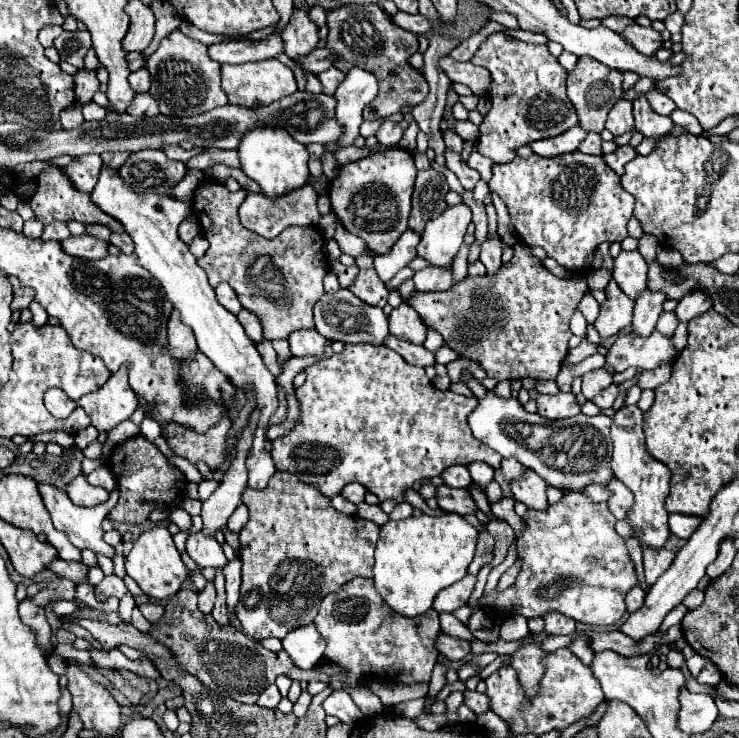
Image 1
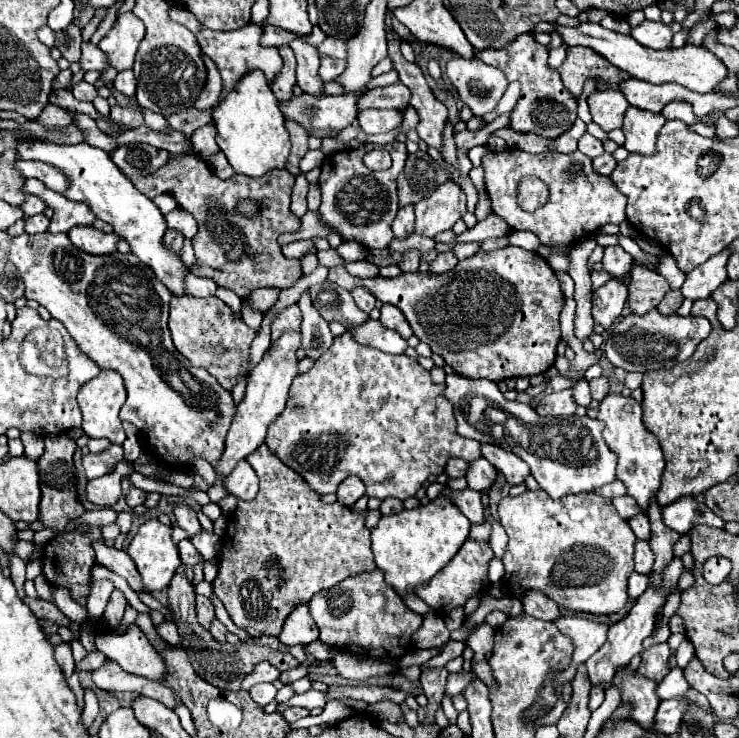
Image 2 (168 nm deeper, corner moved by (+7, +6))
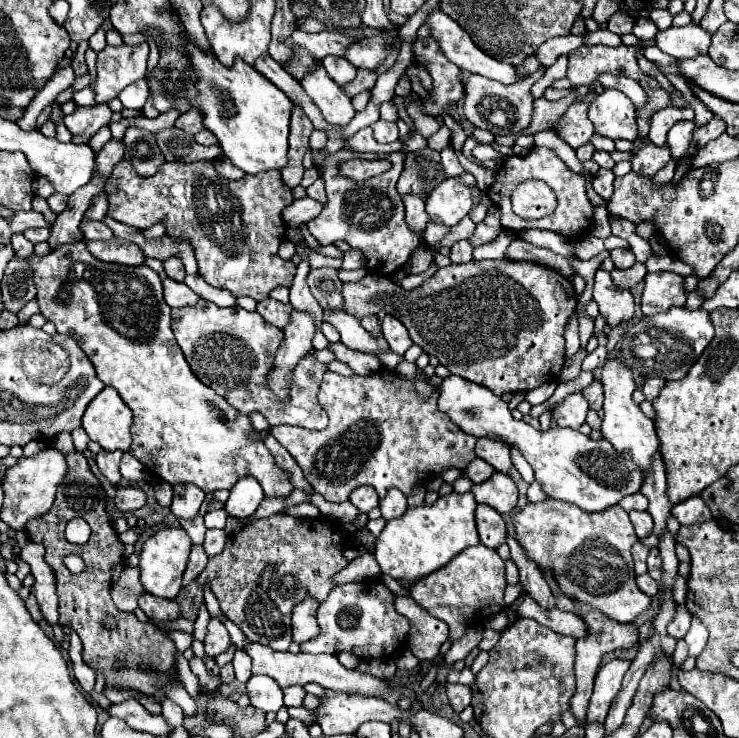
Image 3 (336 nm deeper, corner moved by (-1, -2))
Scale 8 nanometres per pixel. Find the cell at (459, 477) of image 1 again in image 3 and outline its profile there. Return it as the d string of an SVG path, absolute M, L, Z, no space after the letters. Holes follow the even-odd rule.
M474 458L474 460L468 464L466 474L468 474L470 480L474 480L474 484L480 484L480 482L488 480L488 478L494 474L494 468L492 468L488 462L484 462L482 458Z

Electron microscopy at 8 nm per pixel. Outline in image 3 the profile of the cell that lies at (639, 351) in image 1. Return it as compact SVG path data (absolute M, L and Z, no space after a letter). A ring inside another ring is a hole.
M670 308L664 314L644 316L638 324L630 326L622 340L622 362L626 362L636 376L680 380L688 374L692 364L700 358L704 348L714 338L714 326L710 314L702 308Z

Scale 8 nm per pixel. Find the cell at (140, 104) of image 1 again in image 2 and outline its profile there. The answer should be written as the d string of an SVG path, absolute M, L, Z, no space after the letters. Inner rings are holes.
M116 104L110 112L110 118L116 122L116 124L122 124L122 126L128 126L128 128L138 128L144 124L144 114L142 114L142 108L138 104L132 104L132 106L120 106Z

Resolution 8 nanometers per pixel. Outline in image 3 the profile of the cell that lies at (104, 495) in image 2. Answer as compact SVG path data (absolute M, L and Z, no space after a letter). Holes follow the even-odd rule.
M128 486L128 488L118 488L116 496L116 508L120 512L132 512L146 506L146 494L140 488Z

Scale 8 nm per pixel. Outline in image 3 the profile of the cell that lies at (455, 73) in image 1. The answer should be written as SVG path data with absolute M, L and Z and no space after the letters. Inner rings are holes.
M472 74L464 86L464 116L476 126L476 128L484 128L488 132L492 132L494 136L502 136L502 134L518 134L522 130L526 130L532 122L532 114L534 114L534 96L530 92L532 84L538 80L540 76L532 74L528 80L520 80L512 86L504 86L500 82L488 80L484 76L476 76Z

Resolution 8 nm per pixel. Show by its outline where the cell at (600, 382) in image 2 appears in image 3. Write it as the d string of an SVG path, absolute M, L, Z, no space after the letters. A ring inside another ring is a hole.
M594 380L590 386L586 386L584 390L582 390L582 394L584 394L584 398L588 400L588 404L590 404L590 408L592 410L602 410L602 384L600 384L600 380Z

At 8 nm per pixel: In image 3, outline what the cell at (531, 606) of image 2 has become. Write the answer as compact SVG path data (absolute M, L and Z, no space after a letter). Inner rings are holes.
M508 536L508 538L506 538L506 544L510 546L510 556L512 556L514 564L518 566L520 582L522 582L524 590L526 590L538 604L546 604L544 608L552 608L552 606L554 606L552 592L550 592L546 580L542 578L542 572L538 570L538 566L526 556L524 548L518 544L518 540L516 540L514 536Z

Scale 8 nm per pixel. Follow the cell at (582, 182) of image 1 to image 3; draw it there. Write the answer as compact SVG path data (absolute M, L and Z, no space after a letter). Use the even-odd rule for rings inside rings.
M534 146L534 148L530 148L528 156L512 156L508 160L504 160L502 168L496 174L494 184L488 188L486 194L500 208L500 212L502 212L502 226L506 230L522 232L522 230L528 230L528 228L540 228L540 230L558 232L562 236L578 238L580 232L586 232L590 228L590 222L592 222L592 216L594 216L594 208L592 208L592 204L590 204L590 200L586 196L586 180L580 174L574 174L572 170L568 170L568 166L558 158L558 154L554 150L550 150L550 148L546 148L546 146ZM528 178L544 180L554 190L554 194L558 196L558 206L556 206L556 210L550 216L540 218L540 220L524 220L524 218L520 218L520 216L516 216L512 212L510 194L512 194L512 190L520 182L524 182Z

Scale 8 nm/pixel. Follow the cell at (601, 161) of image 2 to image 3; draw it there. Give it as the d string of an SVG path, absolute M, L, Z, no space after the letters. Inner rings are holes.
M598 170L598 174L594 176L594 190L604 198L604 200L610 200L614 188L612 188L612 182L614 182L614 174L612 170Z

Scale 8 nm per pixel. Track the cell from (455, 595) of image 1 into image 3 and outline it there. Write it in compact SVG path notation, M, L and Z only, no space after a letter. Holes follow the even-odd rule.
M476 544L476 546L460 552L460 556L456 556L456 560L448 562L438 572L424 576L424 580L416 580L410 586L410 596L430 616L448 624L448 630L450 630L448 640L454 642L454 640L462 638L470 626L480 624L506 608L504 588L506 588L506 578L504 578L502 558L498 556L496 550Z

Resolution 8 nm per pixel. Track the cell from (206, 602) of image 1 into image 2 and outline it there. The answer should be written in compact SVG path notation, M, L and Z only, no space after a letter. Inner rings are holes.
M200 594L196 596L196 614L198 614L198 622L204 628L208 628L212 618L214 618L214 606L206 596L200 596Z

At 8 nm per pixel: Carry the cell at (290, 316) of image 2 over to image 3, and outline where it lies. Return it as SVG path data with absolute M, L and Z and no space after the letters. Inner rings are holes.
M264 298L262 302L258 302L256 306L256 312L272 326L276 328L284 328L284 324L288 324L288 316L292 312L292 306L290 304L282 304L278 300L272 300L272 298Z

